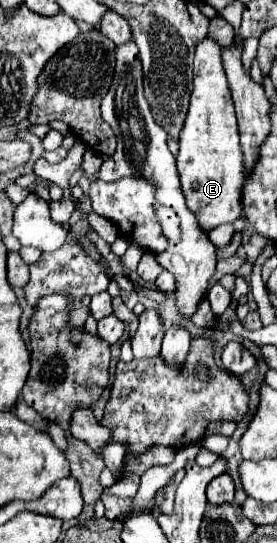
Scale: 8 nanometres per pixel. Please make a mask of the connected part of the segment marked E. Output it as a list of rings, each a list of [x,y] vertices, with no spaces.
[[[205,38],[197,44],[195,52],[195,78],[193,78],[193,92],[189,100],[189,112],[183,122],[183,128],[179,132],[179,154],[177,160],[177,172],[181,190],[187,202],[187,208],[195,214],[199,228],[209,234],[213,228],[221,224],[233,224],[241,216],[241,184],[243,184],[243,152],[239,144],[239,132],[237,132],[237,118],[235,108],[231,100],[231,90],[227,84],[227,76],[221,64],[221,46],[213,42],[211,38]]]

